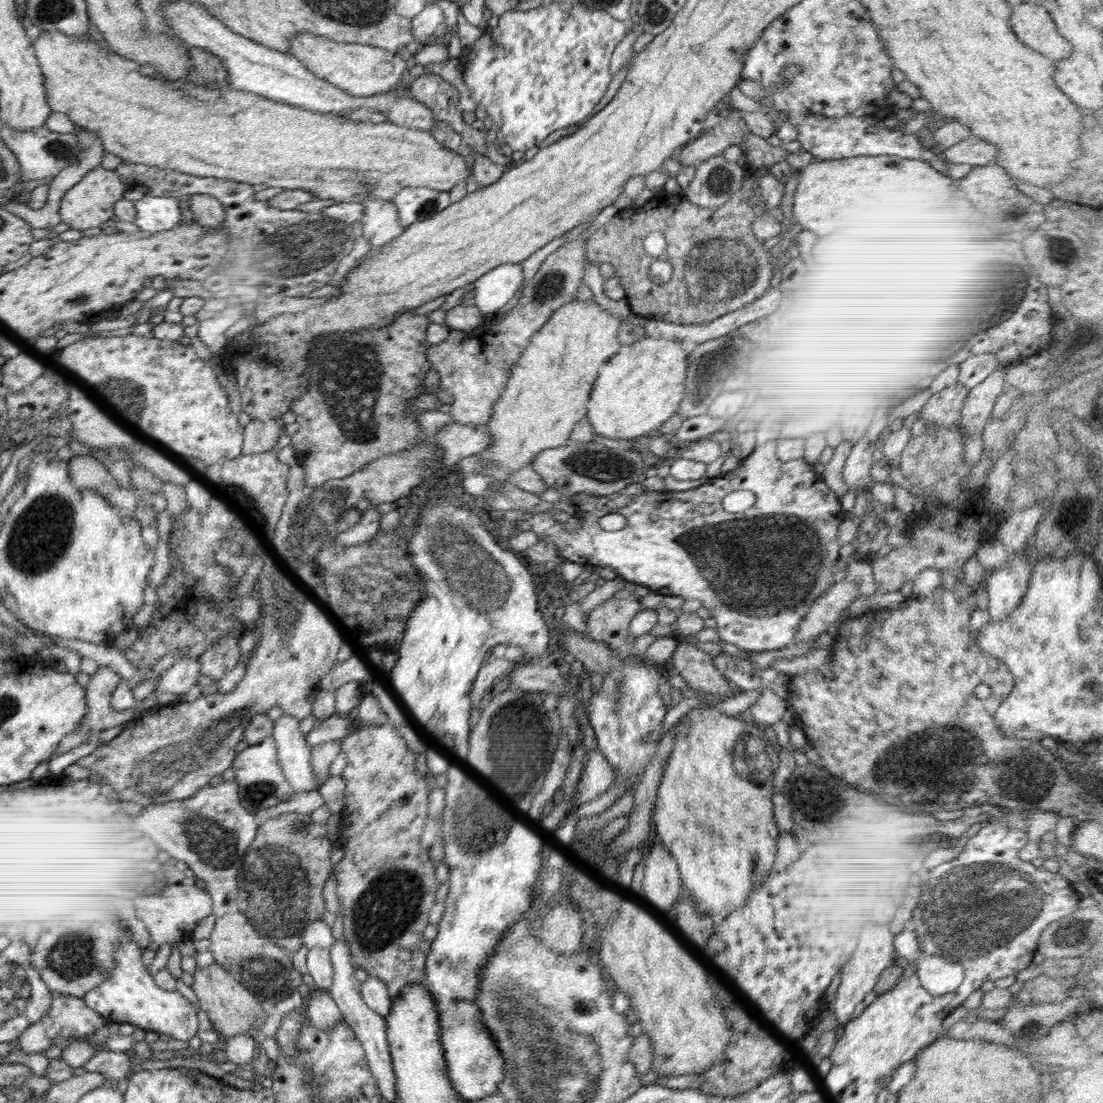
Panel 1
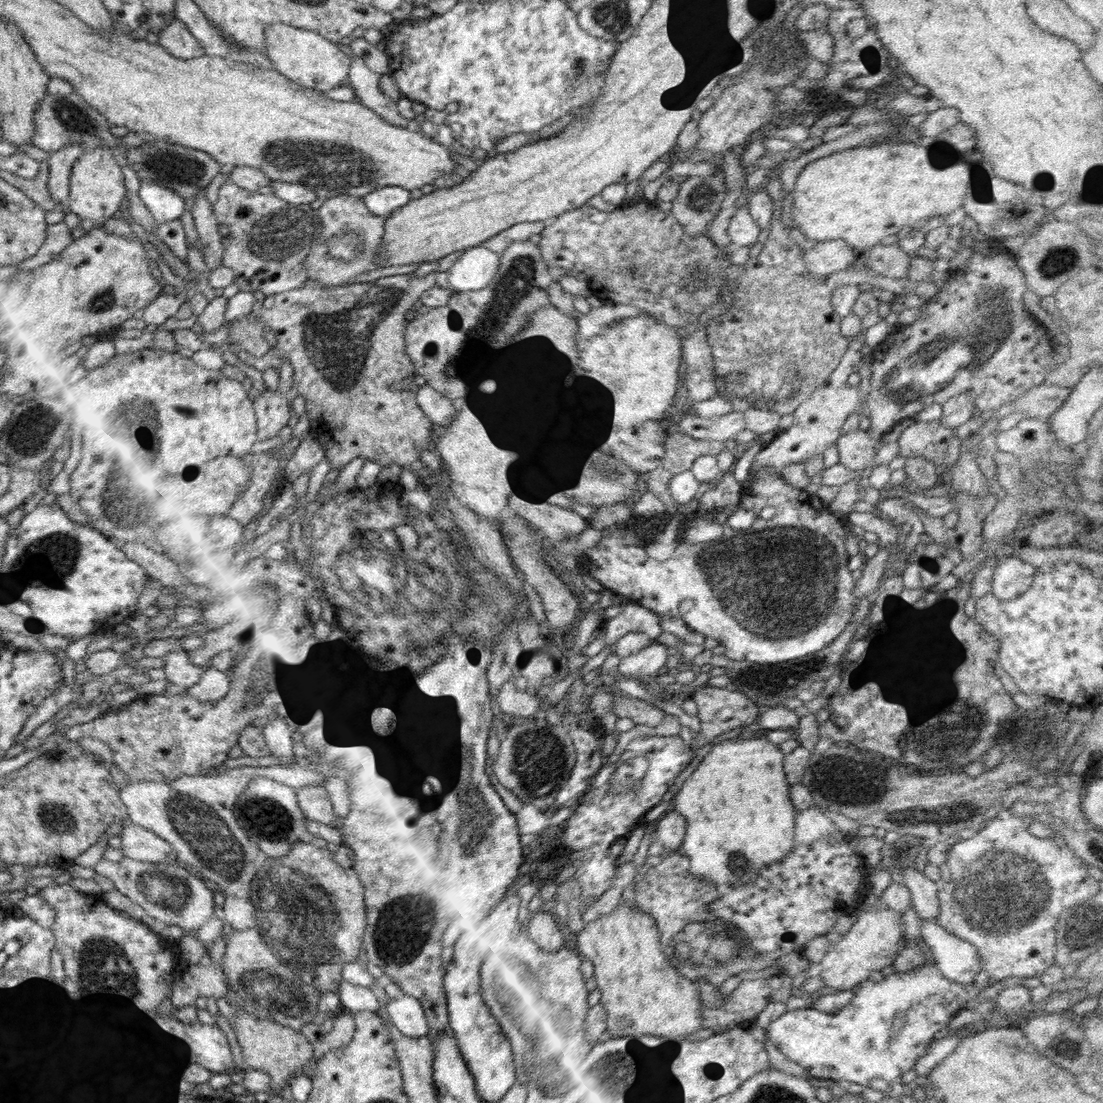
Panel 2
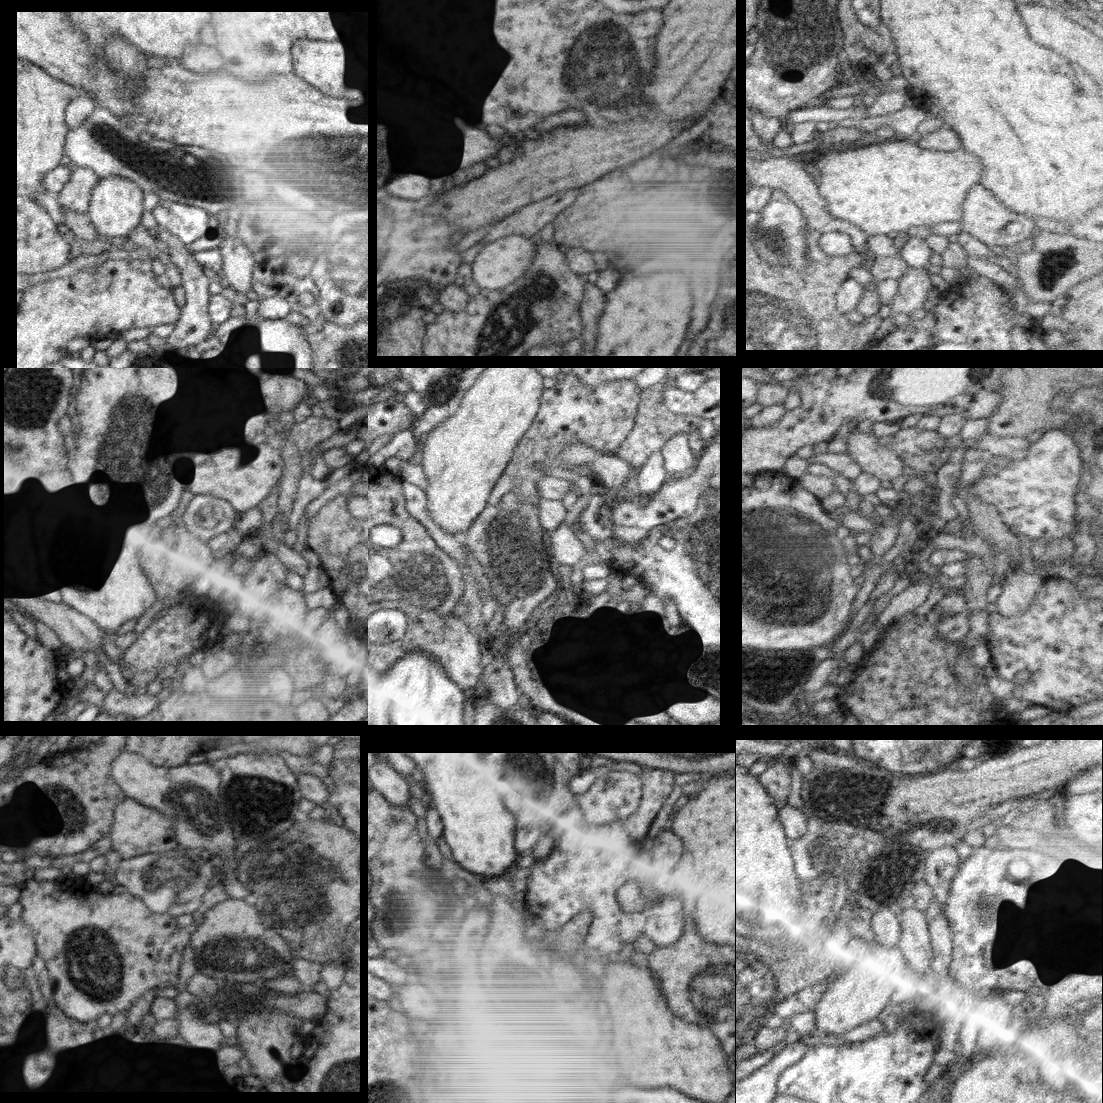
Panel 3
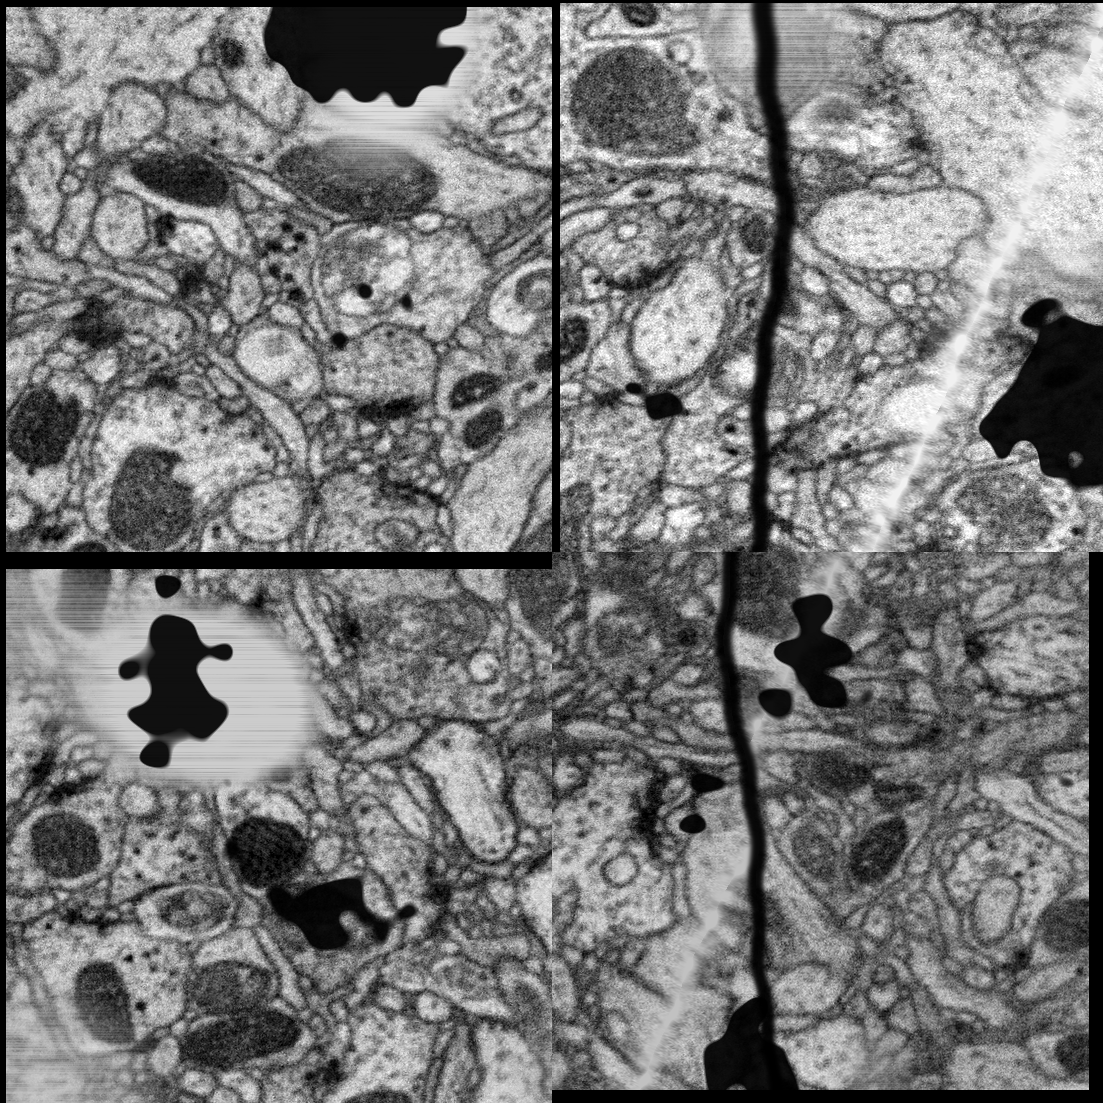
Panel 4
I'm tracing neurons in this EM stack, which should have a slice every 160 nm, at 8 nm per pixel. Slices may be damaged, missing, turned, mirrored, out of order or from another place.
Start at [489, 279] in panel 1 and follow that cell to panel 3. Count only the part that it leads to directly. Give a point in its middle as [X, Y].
[499, 263]

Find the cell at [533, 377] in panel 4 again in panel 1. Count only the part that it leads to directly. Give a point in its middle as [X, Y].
[475, 386]

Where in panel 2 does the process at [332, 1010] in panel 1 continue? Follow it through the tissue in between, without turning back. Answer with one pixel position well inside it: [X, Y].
[344, 1025]

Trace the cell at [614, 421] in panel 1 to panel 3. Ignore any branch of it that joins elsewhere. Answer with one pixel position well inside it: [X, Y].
[645, 319]

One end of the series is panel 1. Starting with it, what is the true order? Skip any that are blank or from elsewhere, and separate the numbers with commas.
1, 2, 3, 4

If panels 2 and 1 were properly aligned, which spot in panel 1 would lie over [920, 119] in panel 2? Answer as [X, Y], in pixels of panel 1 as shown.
[918, 136]

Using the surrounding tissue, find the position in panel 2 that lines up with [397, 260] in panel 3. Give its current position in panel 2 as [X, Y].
[381, 267]

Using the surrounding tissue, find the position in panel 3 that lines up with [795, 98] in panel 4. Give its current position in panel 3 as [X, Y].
[821, 64]

